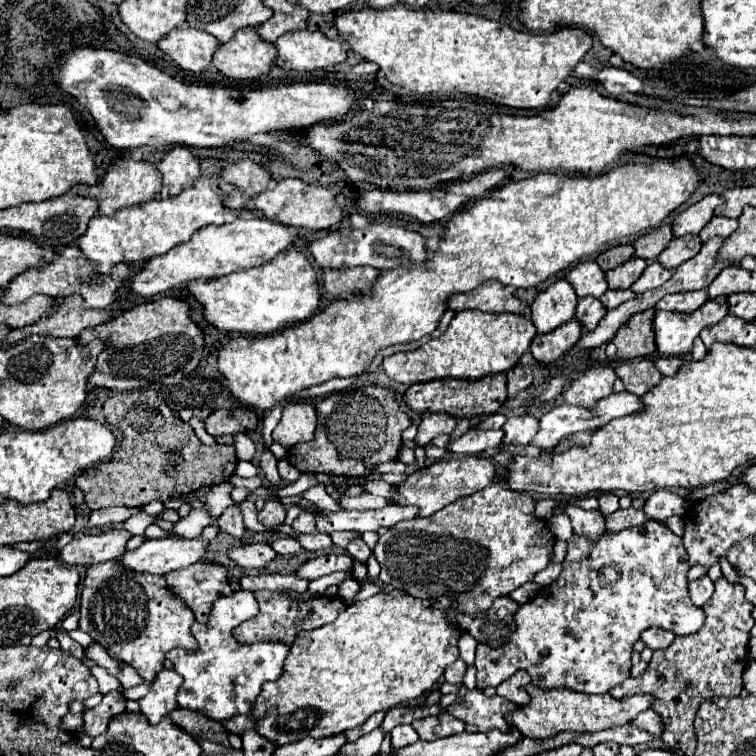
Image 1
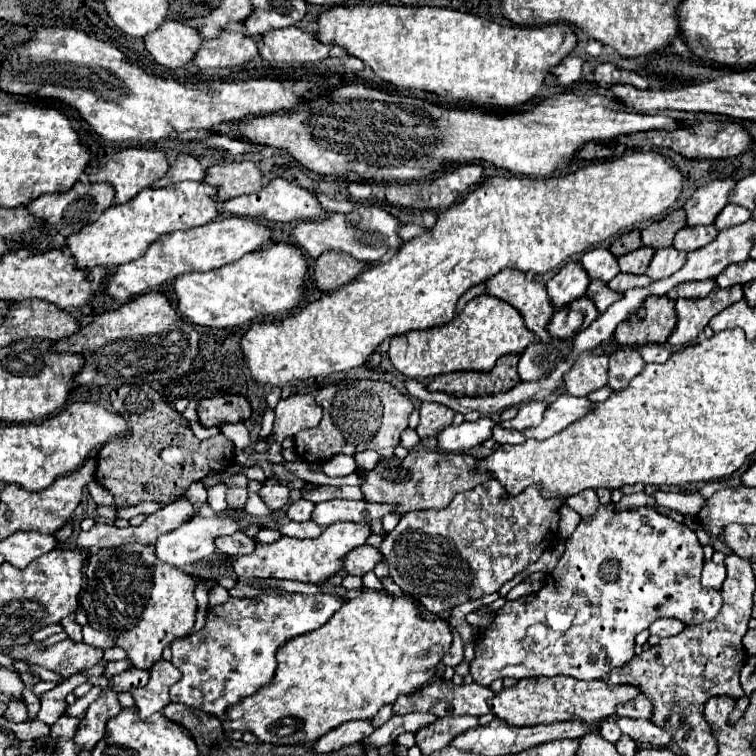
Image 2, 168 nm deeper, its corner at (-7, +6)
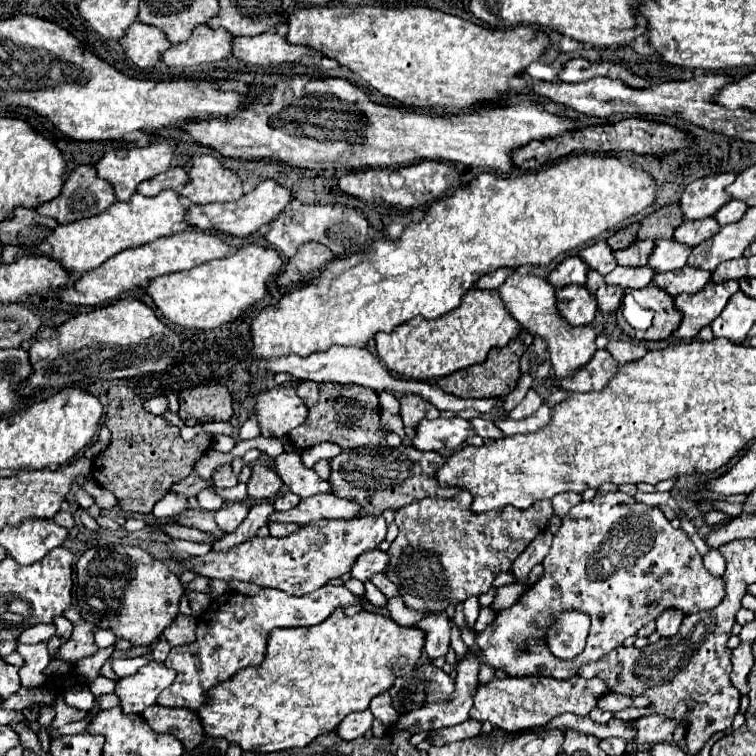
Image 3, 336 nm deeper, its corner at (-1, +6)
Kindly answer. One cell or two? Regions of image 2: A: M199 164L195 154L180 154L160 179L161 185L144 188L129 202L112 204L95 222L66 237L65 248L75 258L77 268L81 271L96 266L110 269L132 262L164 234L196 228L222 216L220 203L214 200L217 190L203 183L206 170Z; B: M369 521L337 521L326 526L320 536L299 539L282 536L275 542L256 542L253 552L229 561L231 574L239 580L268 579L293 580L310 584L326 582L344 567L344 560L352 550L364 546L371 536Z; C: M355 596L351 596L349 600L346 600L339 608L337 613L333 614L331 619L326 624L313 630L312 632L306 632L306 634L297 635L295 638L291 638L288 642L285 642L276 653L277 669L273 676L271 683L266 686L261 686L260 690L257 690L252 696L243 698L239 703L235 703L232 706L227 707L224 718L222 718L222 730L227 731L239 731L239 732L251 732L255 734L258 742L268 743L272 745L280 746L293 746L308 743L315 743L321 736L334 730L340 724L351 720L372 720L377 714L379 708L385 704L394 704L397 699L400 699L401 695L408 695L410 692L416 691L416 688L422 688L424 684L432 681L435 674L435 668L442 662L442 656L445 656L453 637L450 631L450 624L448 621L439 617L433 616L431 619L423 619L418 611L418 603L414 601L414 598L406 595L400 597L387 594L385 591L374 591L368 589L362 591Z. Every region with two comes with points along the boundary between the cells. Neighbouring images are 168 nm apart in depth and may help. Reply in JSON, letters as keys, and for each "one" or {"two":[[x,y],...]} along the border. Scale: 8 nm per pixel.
{"A":{"two":[[202,181],[185,179],[177,183],[160,185]]},"B":"one","C":"one"}

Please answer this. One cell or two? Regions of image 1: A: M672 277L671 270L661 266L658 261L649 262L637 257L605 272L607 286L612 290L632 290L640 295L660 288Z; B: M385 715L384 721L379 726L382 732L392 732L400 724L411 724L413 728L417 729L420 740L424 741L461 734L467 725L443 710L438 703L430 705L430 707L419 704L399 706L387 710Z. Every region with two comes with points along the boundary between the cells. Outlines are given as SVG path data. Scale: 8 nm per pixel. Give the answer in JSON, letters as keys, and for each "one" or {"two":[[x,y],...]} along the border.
{"A":{"two":[[648,263],[639,276],[628,288]]},"B":{"two":[[443,711],[414,719],[410,723]]}}

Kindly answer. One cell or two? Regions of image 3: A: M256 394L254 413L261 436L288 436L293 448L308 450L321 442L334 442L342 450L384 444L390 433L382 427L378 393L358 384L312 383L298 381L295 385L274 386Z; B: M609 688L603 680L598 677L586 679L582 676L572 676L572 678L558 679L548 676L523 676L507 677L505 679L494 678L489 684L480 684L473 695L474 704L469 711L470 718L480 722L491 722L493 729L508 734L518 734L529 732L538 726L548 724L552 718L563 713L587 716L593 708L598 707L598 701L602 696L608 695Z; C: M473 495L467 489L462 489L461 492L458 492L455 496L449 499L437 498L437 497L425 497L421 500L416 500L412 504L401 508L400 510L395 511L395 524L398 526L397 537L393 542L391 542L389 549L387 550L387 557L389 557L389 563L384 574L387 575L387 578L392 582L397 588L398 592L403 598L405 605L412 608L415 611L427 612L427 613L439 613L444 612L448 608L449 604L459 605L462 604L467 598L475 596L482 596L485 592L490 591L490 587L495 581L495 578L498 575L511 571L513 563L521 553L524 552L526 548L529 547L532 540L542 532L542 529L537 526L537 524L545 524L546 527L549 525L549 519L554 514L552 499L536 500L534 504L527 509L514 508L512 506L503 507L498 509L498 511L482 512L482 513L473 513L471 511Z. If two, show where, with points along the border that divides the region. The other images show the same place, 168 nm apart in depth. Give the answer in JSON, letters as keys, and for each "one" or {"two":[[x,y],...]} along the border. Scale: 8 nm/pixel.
{"A":{"two":[[295,385],[296,394],[307,408],[307,417],[302,424],[293,428],[288,435]]},"B":"one","C":"one"}

